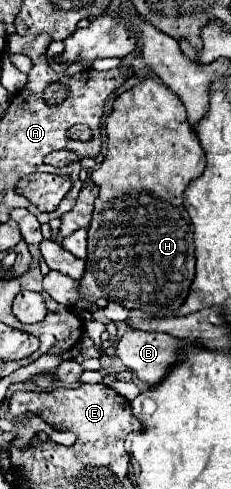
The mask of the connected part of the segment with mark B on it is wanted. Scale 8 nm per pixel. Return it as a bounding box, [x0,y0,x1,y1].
[116,328,182,384]

